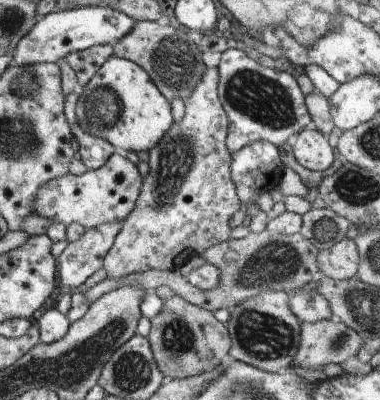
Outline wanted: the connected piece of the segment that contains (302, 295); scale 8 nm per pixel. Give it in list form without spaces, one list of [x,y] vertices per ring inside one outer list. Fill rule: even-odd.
[[[300,290],[298,293],[290,294],[290,309],[301,325],[306,322],[329,320],[333,317],[327,299],[316,290]]]

